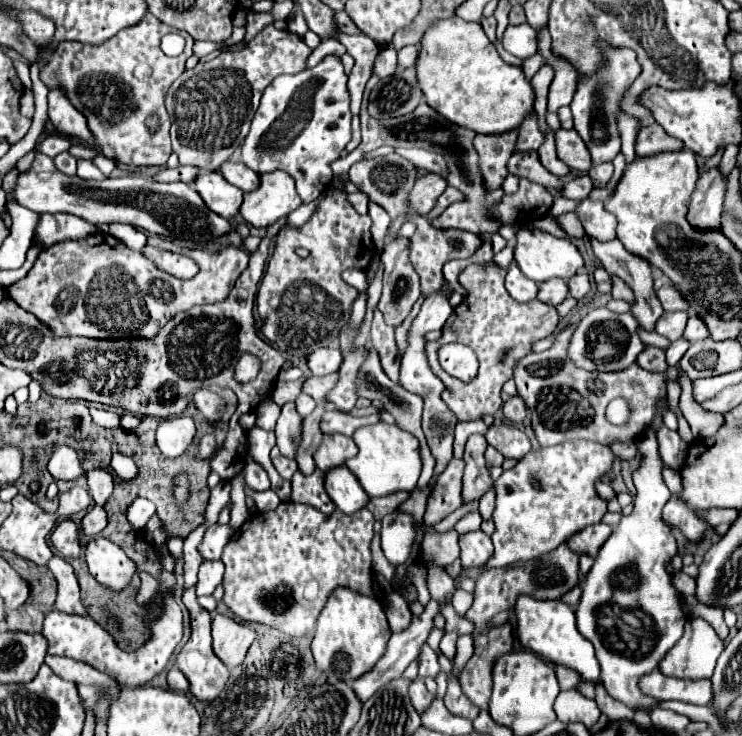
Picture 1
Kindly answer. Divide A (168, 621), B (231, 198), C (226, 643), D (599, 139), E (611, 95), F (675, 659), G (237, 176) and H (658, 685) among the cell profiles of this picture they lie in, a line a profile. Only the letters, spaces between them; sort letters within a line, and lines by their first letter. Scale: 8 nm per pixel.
A
B
C
D E
F
G
H

